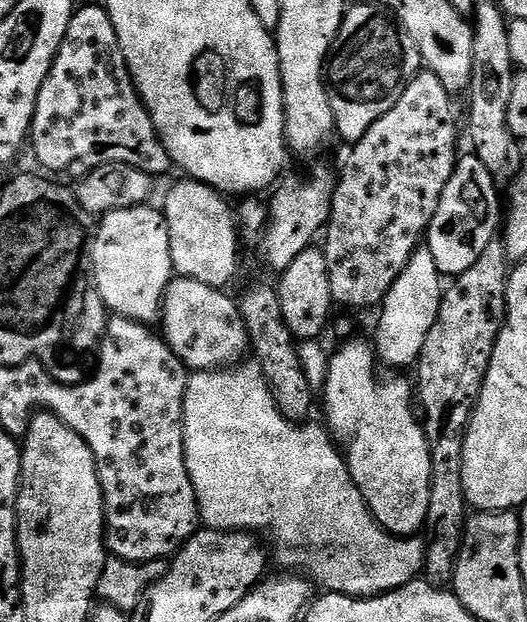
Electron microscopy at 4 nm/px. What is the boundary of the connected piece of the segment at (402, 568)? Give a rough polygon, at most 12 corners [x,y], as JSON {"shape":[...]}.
{"shape":[[260,364],[194,371],[201,524],[274,528],[325,592],[383,596],[425,540],[377,523]]}

